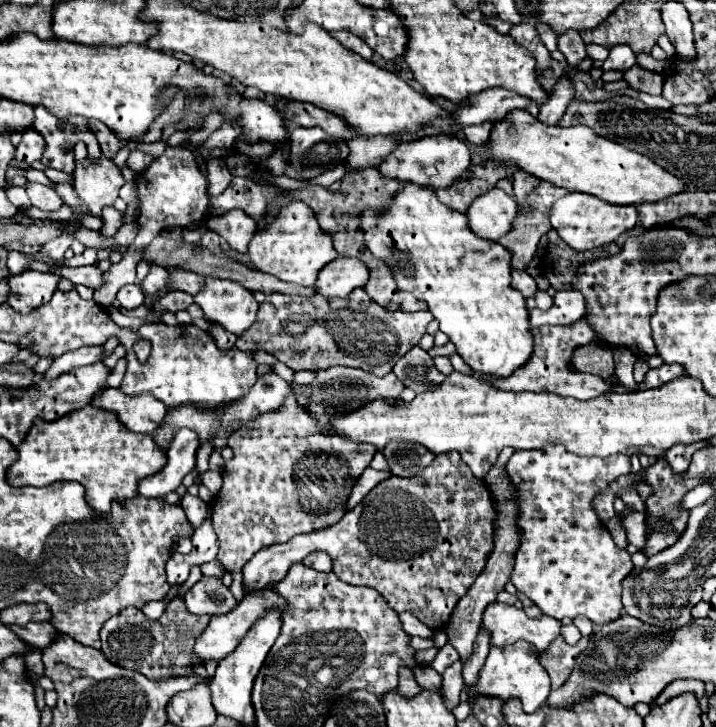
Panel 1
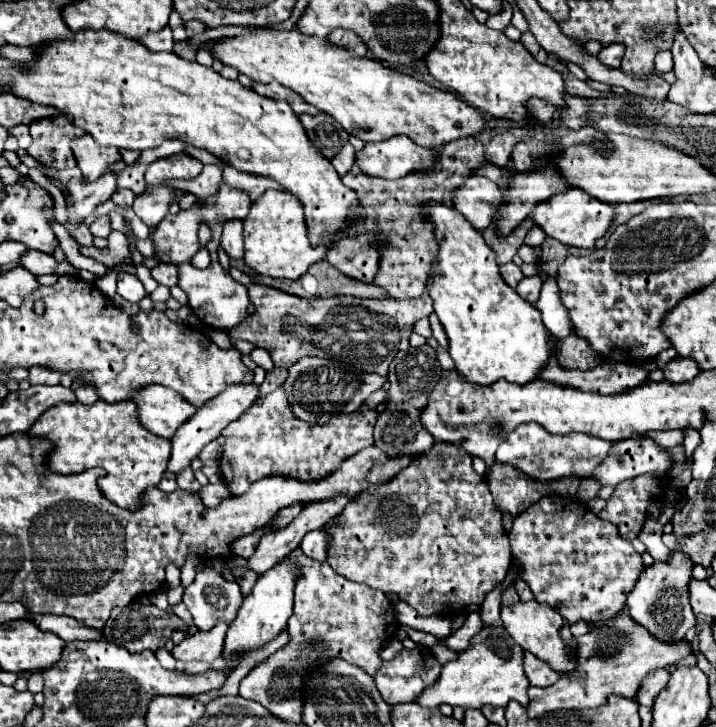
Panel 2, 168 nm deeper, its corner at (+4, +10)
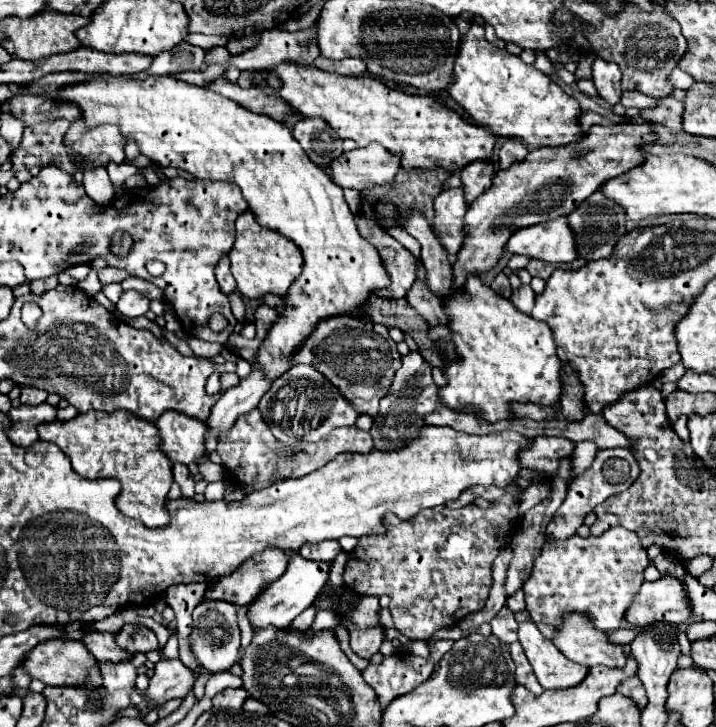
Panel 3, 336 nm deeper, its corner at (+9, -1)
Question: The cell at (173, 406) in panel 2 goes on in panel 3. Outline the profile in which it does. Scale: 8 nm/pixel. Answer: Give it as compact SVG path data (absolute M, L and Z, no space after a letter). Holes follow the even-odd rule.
M165 411L155 427L161 435L161 451L185 465L195 463L205 453L205 423L177 411Z

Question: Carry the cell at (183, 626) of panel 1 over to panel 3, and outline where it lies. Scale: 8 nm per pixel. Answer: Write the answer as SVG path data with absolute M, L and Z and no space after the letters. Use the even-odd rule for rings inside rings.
M123 625L121 631L115 633L115 641L123 651L127 651L131 655L135 655L135 653L147 655L147 653L159 649L157 635L143 625Z

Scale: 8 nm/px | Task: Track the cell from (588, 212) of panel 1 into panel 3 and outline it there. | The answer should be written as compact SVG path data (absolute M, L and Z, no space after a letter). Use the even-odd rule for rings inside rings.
M561 215L549 223L519 229L511 235L507 251L549 263L571 263L577 259L575 233L567 221L567 215Z

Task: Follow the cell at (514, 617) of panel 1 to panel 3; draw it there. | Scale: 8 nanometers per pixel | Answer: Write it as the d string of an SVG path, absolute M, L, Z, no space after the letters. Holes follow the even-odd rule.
M533 621L519 623L519 643L543 689L565 689L581 683L589 667L567 659Z

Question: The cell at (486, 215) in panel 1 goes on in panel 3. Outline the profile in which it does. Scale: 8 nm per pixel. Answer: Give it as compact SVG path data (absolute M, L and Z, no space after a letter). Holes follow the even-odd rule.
M445 189L435 199L435 211L437 211L437 233L439 241L447 249L449 255L457 255L463 247L463 241L467 237L465 233L465 213L467 213L467 201L463 189Z

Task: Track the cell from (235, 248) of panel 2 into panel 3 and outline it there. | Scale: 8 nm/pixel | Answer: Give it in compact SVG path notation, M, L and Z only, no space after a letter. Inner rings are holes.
M223 255L215 267L215 277L217 277L217 283L221 287L223 293L231 293L235 291L235 279L233 279L233 273L231 273L231 263L229 263L229 255Z

